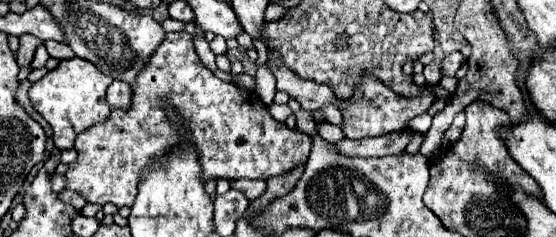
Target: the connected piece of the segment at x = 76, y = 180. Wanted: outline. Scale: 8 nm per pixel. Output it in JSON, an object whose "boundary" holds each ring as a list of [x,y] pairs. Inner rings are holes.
{"boundary":[[[172,32],[152,54],[148,66],[132,84],[130,112],[112,110],[104,124],[88,128],[76,138],[78,158],[68,164],[66,188],[78,192],[86,202],[132,206],[140,172],[154,156],[162,156],[180,142],[180,130],[164,116],[164,104],[172,102],[186,120],[190,140],[196,144],[204,178],[256,178],[268,180],[306,164],[312,138],[300,130],[288,130],[276,122],[268,106],[254,90],[242,90],[232,82],[216,78],[200,62],[192,34]],[[236,102],[242,102],[236,106]]]}

